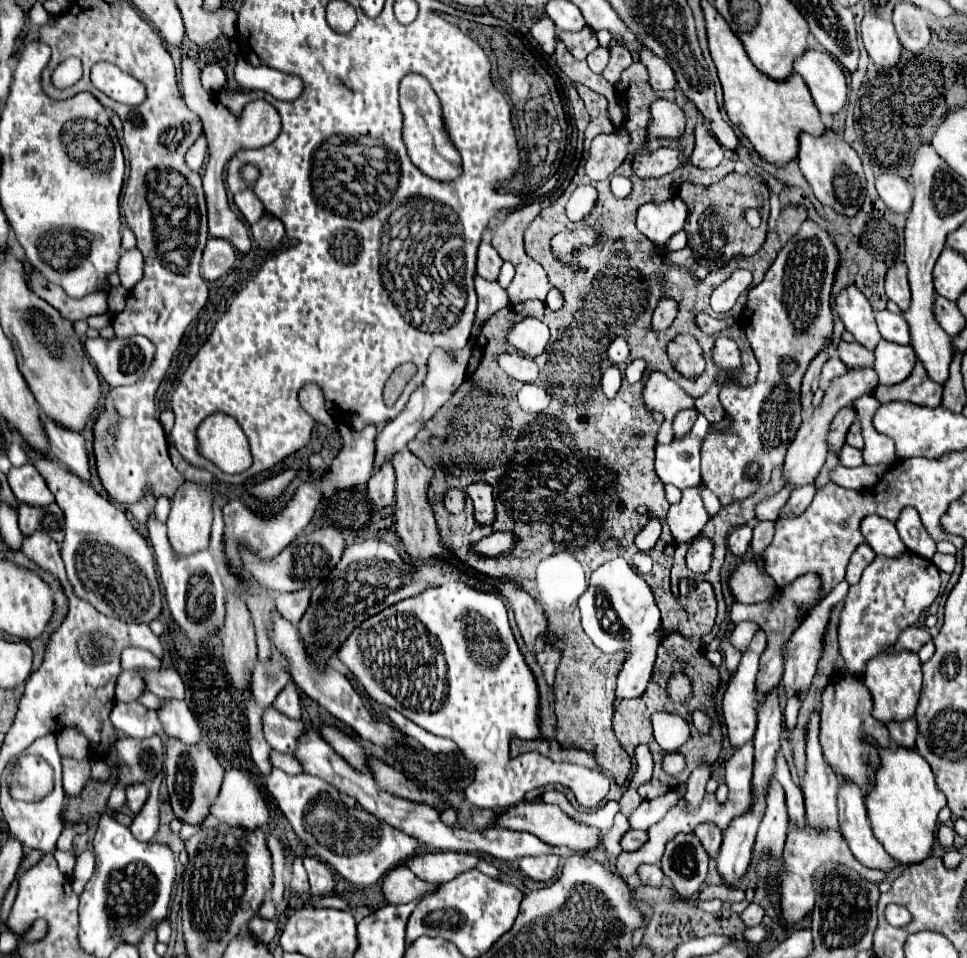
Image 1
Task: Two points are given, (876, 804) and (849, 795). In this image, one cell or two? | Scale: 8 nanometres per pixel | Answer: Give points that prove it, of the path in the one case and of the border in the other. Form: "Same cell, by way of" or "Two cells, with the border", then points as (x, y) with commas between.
Two cells, with the border (866, 794), (865, 805), (873, 833), (879, 840), (879, 843), (883, 845), (885, 851), (899, 862)

